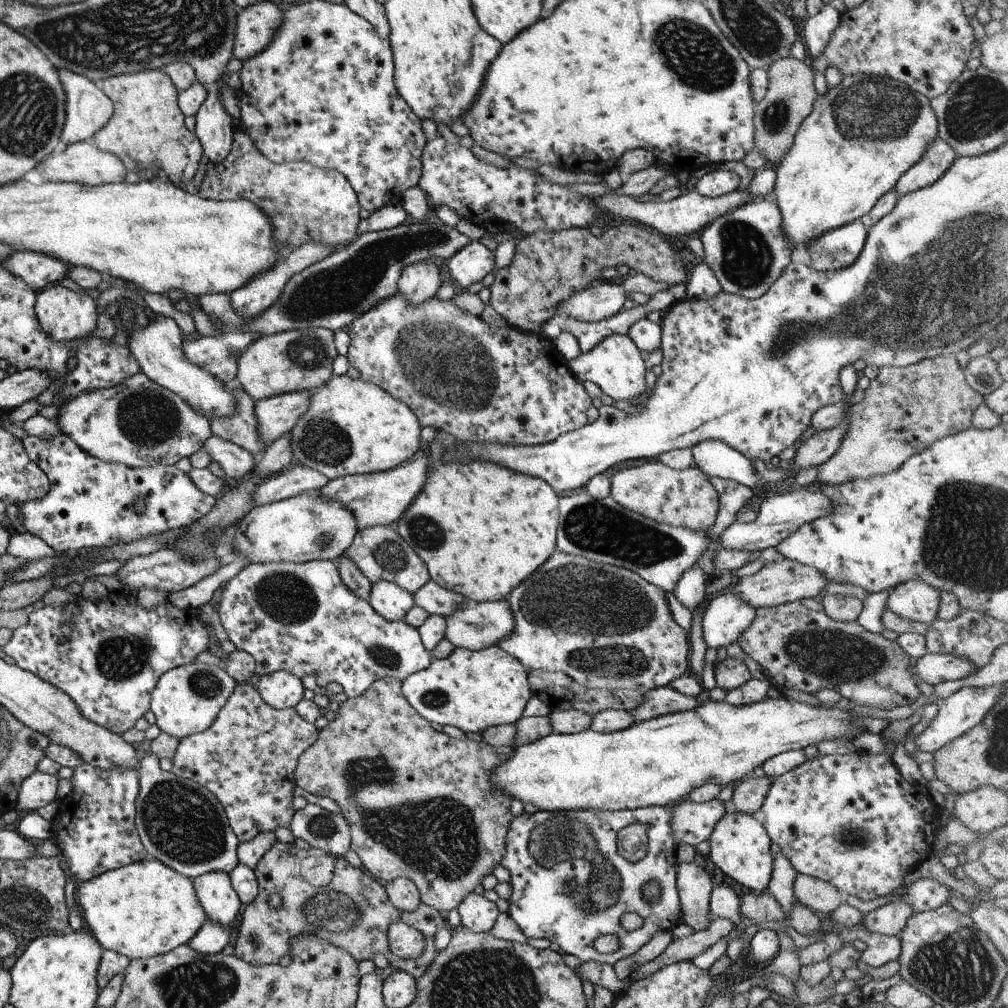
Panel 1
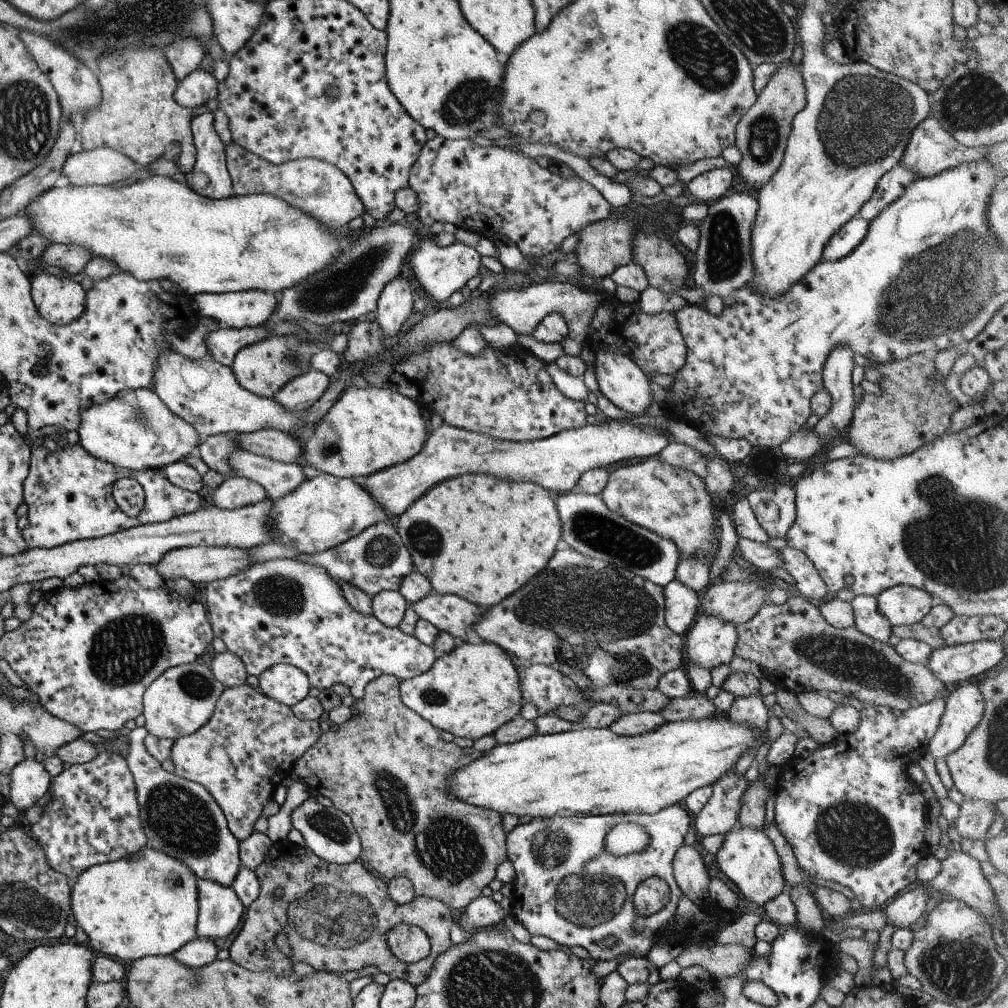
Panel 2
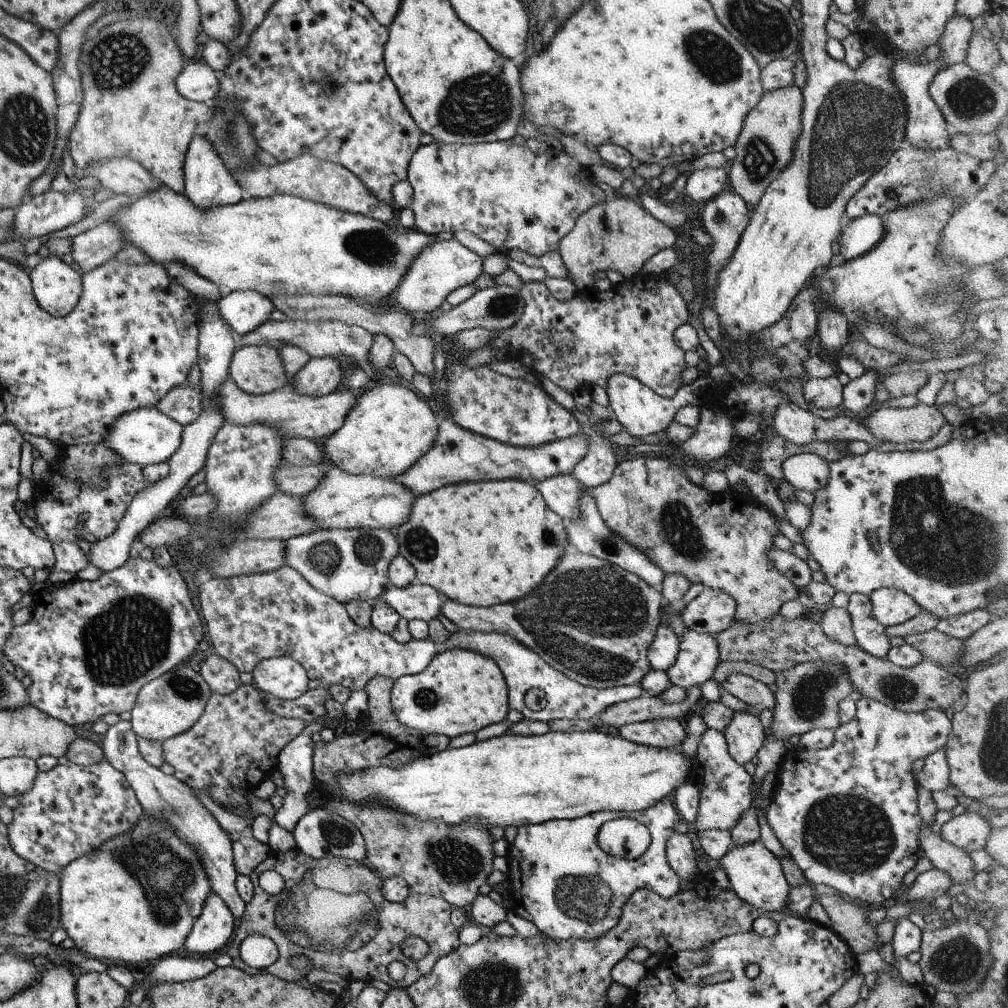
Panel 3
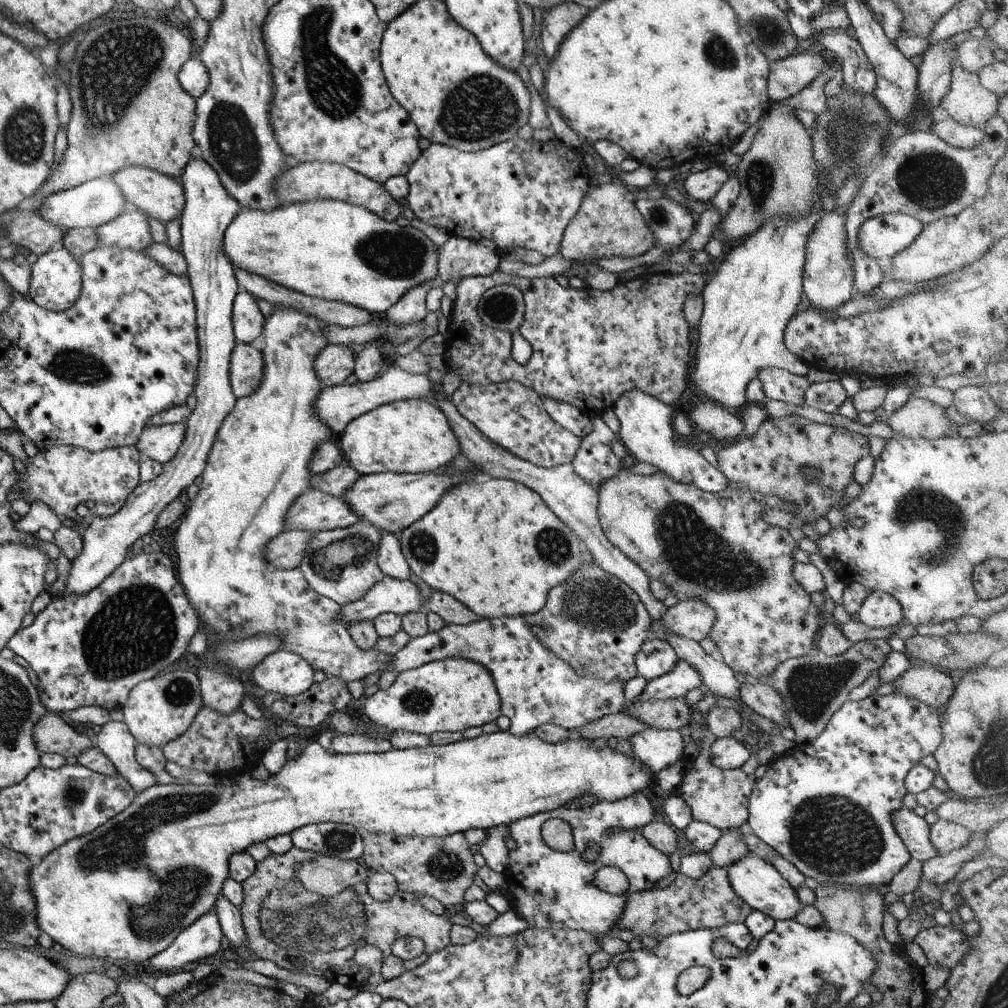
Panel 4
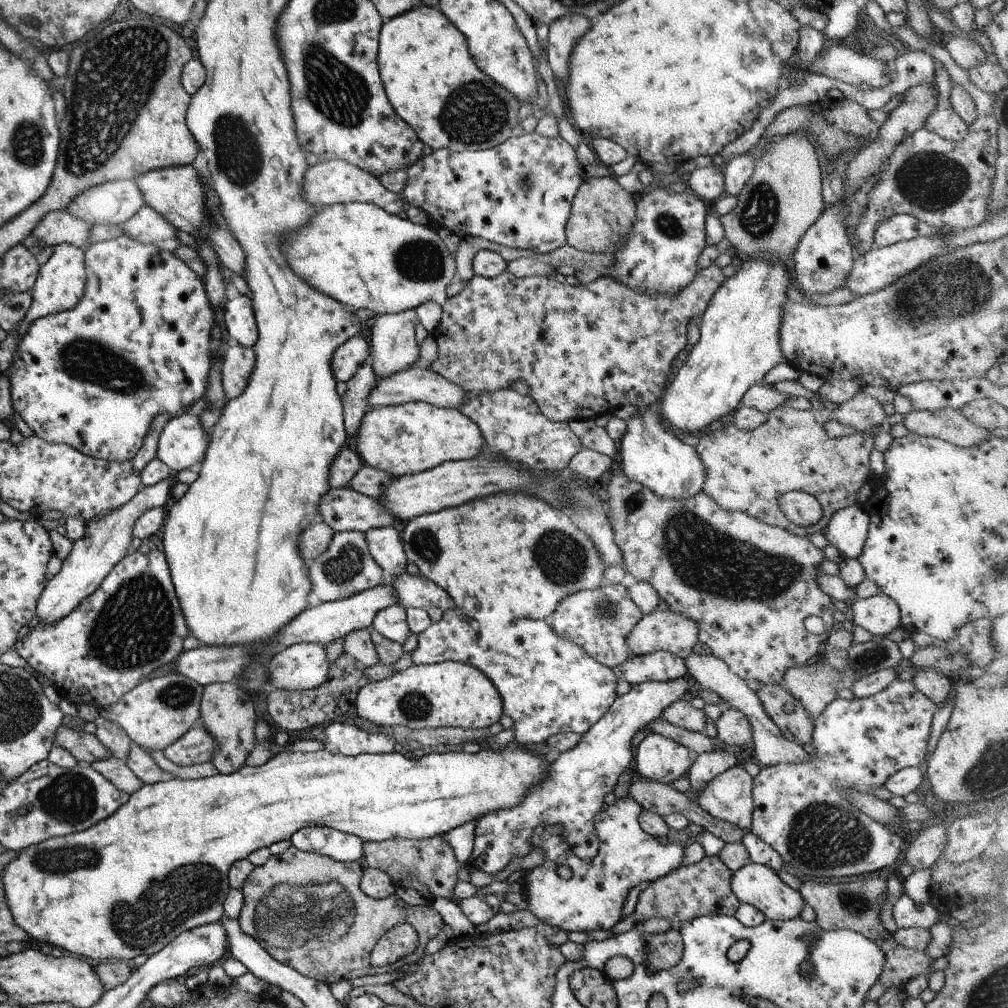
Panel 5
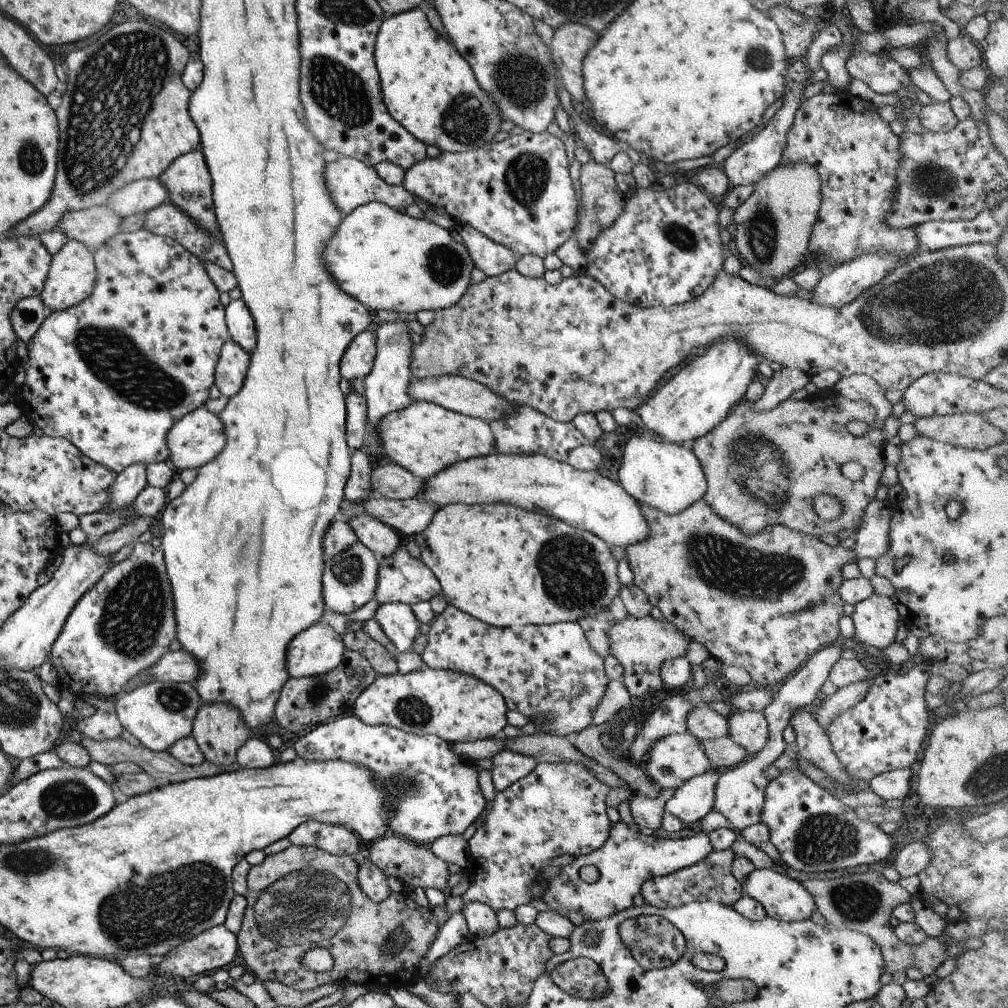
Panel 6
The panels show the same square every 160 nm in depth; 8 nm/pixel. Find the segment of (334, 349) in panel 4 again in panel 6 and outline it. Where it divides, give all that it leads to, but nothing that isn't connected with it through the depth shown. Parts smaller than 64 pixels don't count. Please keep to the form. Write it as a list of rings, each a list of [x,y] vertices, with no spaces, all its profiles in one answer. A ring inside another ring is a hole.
[[[365,329],[363,332],[357,333],[341,356],[341,362],[339,362],[341,378],[349,380],[349,383],[353,385],[358,385],[359,381],[369,374],[375,353],[373,332]]]

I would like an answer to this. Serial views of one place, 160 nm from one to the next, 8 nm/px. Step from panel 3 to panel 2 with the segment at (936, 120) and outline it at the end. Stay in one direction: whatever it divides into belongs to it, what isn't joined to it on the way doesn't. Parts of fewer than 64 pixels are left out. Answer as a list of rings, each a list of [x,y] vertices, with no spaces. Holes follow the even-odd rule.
[[[929,115],[922,120],[914,129],[906,147],[904,148],[900,162],[903,167],[910,170],[916,177],[932,177],[944,170],[961,165],[967,161],[978,161],[984,158],[985,148],[971,148],[959,144],[953,136],[942,129],[942,126]]]

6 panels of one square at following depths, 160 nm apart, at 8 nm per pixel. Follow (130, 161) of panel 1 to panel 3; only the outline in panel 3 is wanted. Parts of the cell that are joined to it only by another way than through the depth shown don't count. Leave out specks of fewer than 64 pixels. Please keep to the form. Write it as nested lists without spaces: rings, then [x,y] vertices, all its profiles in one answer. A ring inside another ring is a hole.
[[[133,18],[125,22],[115,22],[105,26],[94,38],[87,38],[79,52],[79,80],[83,96],[75,124],[71,126],[67,147],[74,165],[74,176],[85,177],[87,166],[91,162],[105,162],[107,158],[130,158],[145,168],[161,185],[173,192],[183,193],[184,157],[193,130],[198,123],[211,118],[211,107],[206,103],[186,100],[175,89],[179,72],[185,66],[186,59],[177,48],[170,28],[152,18]]]

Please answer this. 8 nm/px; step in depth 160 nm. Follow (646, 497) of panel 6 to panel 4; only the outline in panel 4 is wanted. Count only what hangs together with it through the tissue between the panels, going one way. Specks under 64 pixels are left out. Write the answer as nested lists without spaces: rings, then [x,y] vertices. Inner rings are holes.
[[[639,389],[622,392],[611,406],[619,421],[619,430],[616,432],[617,440],[627,448],[627,454],[631,454],[639,462],[652,464],[659,469],[657,472],[669,477],[672,481],[693,485],[708,493],[727,489],[728,480],[719,472],[719,469],[713,468],[701,456],[697,447],[677,445],[673,442],[672,420],[677,410],[682,407],[683,401],[679,405],[668,405]]]

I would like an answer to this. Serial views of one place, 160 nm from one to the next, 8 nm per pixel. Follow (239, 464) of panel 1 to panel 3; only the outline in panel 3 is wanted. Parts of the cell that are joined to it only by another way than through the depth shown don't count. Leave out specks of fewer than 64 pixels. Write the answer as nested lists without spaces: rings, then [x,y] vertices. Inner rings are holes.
[[[325,460],[320,465],[297,468],[283,463],[281,468],[275,468],[275,474],[273,474],[277,491],[289,494],[289,496],[307,496],[321,482],[328,466]]]

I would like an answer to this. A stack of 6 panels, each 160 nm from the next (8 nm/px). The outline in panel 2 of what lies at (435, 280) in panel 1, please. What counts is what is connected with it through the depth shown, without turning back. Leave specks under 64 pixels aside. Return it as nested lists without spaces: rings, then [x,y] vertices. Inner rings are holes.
[[[403,277],[392,278],[381,291],[376,302],[374,318],[384,338],[392,341],[403,322],[411,316],[416,290],[412,282]]]

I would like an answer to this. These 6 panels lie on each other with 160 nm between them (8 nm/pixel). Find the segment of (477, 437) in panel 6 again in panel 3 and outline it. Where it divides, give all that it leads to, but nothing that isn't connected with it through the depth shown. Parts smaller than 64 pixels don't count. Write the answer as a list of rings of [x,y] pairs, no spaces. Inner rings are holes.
[[[386,384],[360,390],[355,408],[331,436],[320,441],[328,465],[351,475],[369,473],[380,478],[405,473],[433,448],[440,415],[409,388]]]

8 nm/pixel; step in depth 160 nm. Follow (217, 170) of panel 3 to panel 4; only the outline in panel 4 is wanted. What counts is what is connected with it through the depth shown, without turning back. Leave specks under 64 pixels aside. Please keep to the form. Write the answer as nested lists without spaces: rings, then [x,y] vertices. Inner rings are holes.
[[[192,157],[186,162],[178,175],[182,186],[184,203],[180,212],[180,246],[179,251],[183,255],[186,264],[185,276],[189,279],[192,297],[195,303],[196,335],[198,342],[198,365],[196,368],[196,379],[193,387],[196,403],[189,416],[184,420],[185,432],[178,451],[162,464],[161,472],[150,481],[139,482],[119,510],[108,517],[91,516],[80,523],[82,535],[82,549],[80,553],[70,562],[69,574],[62,593],[53,597],[60,597],[65,593],[82,595],[95,588],[112,570],[115,570],[123,561],[130,550],[131,544],[143,534],[150,534],[154,529],[158,514],[172,501],[182,498],[187,486],[199,476],[204,469],[207,455],[215,440],[217,431],[223,419],[234,407],[236,396],[232,393],[228,379],[228,366],[230,363],[230,352],[235,346],[232,329],[231,315],[234,296],[241,289],[234,277],[231,264],[222,251],[222,236],[226,226],[231,219],[240,211],[239,203],[224,190],[217,173],[201,157]]]

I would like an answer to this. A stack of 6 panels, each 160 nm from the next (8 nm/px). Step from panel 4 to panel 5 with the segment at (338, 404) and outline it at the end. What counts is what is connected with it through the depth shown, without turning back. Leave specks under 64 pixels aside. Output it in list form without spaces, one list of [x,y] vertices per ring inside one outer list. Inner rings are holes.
[[[411,366],[408,369],[394,372],[389,377],[381,377],[369,391],[367,404],[369,409],[371,409],[423,401],[439,408],[449,407],[456,409],[457,407],[460,408],[461,403],[464,403],[464,396],[467,394],[468,392],[465,392],[463,388],[450,383],[447,379],[441,377],[440,374],[434,373],[431,369]]]

